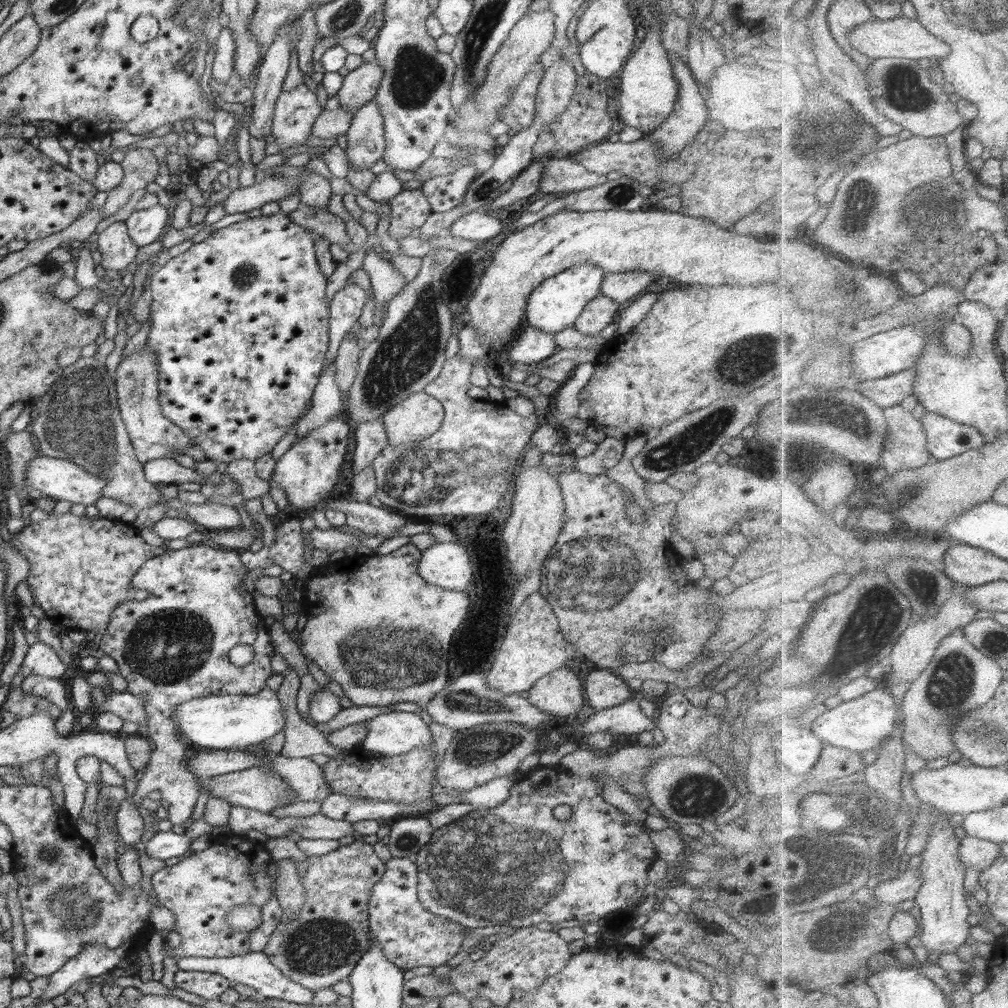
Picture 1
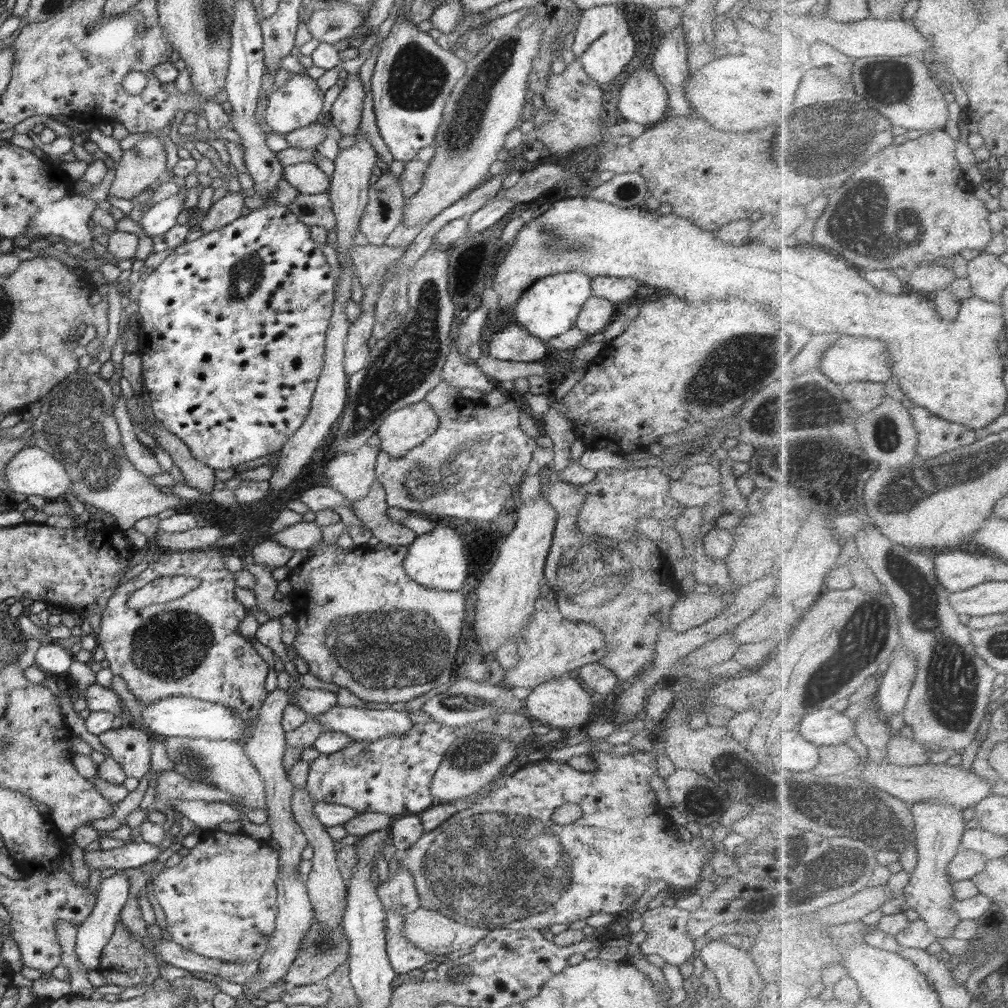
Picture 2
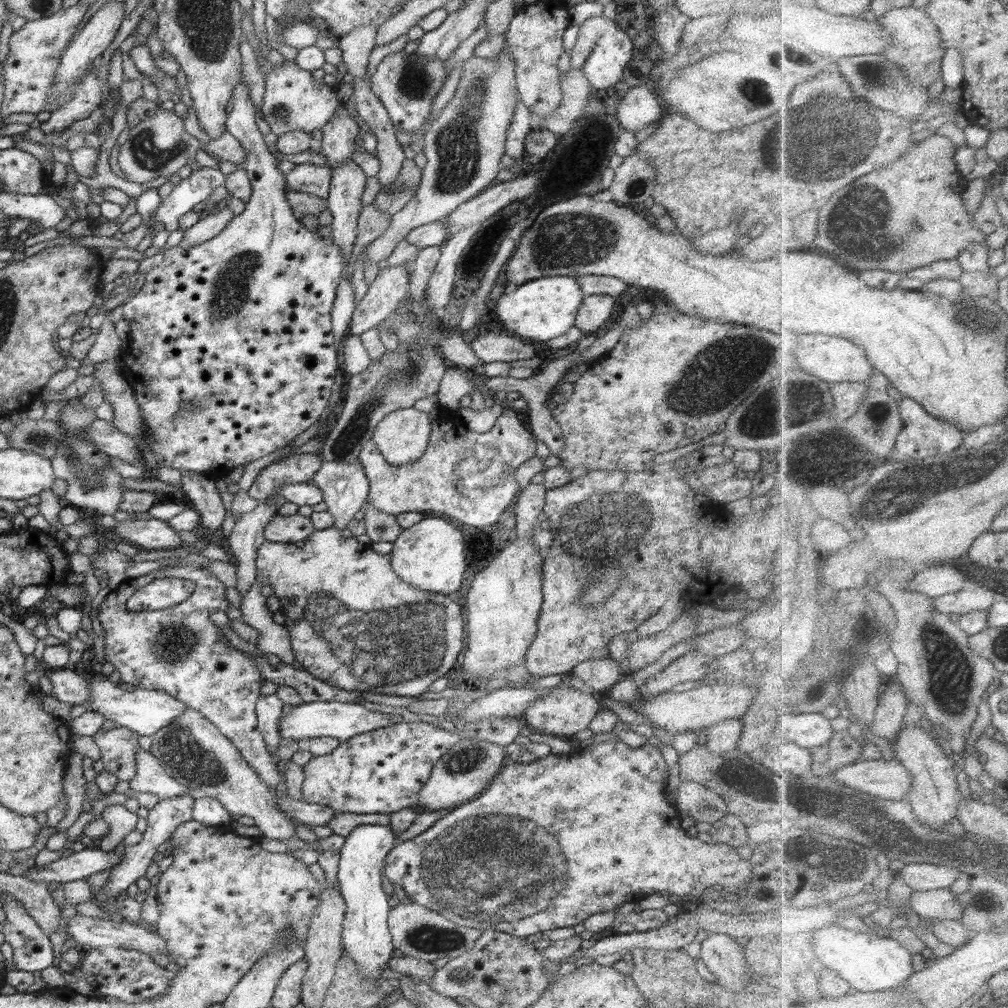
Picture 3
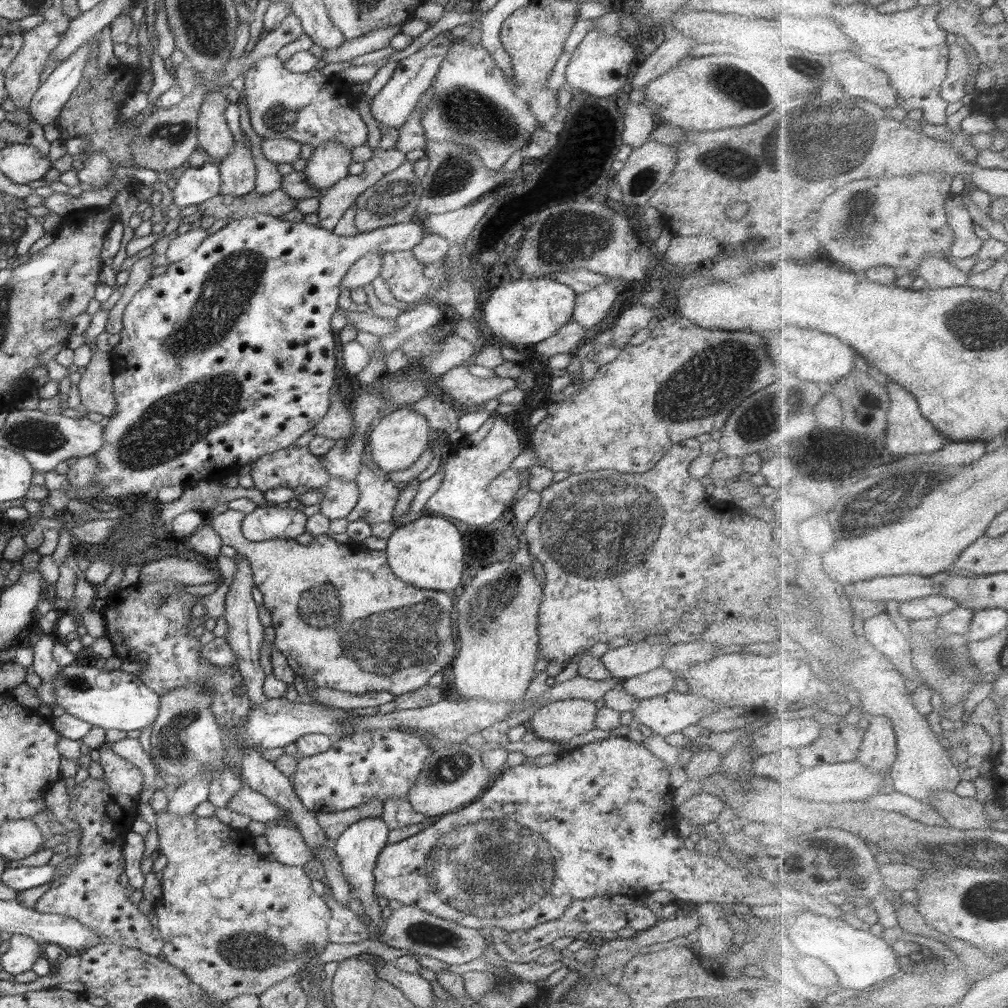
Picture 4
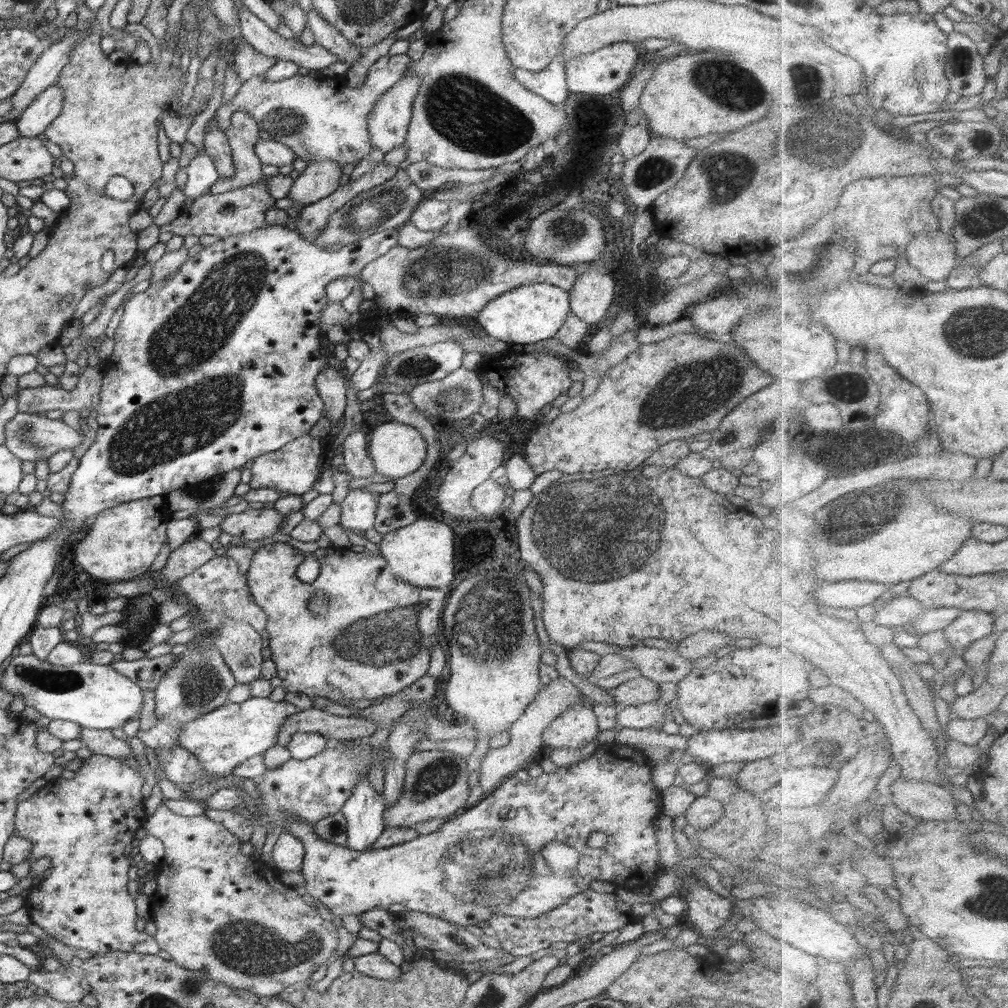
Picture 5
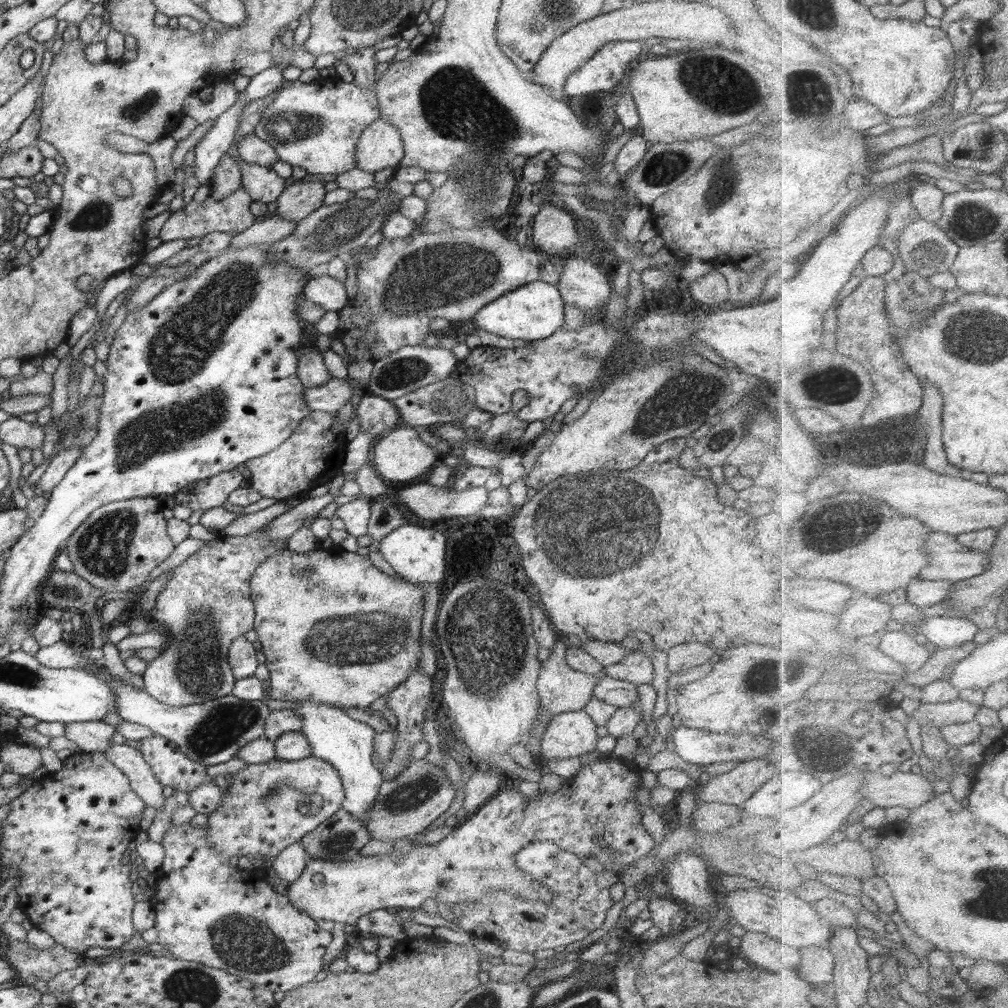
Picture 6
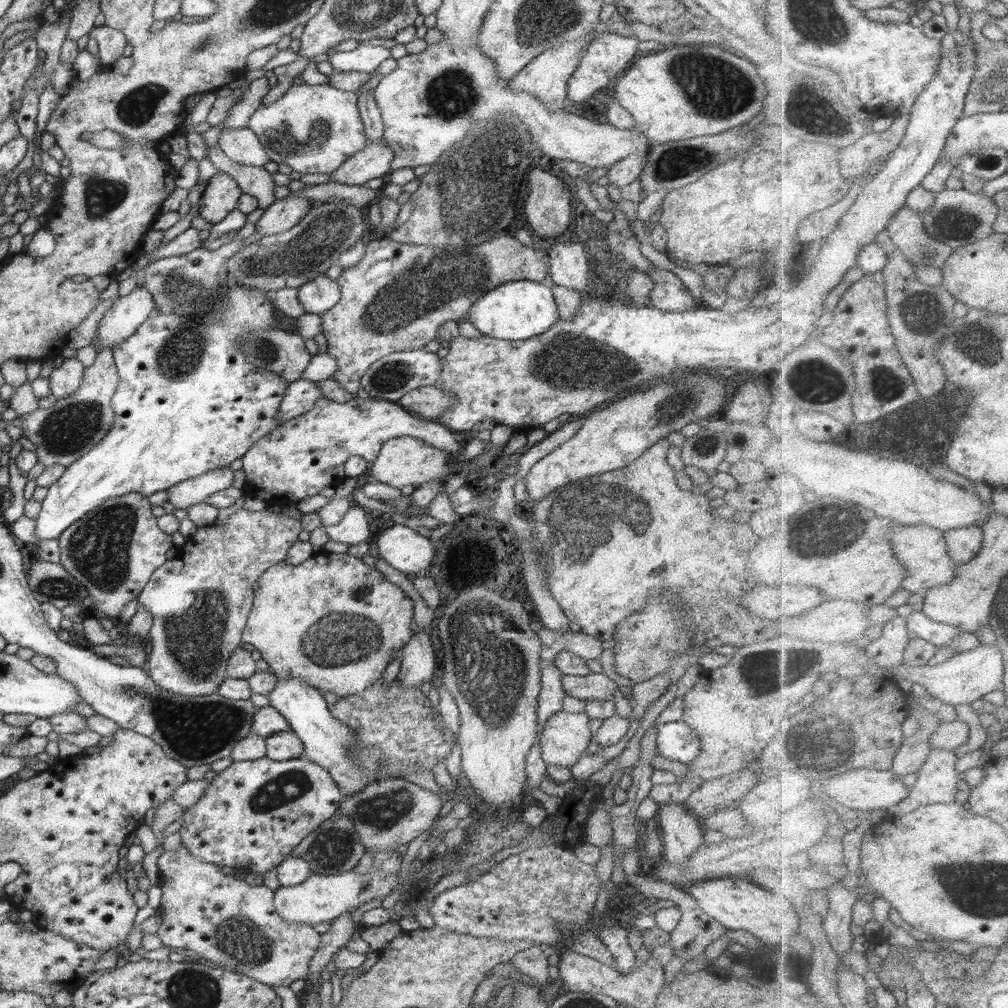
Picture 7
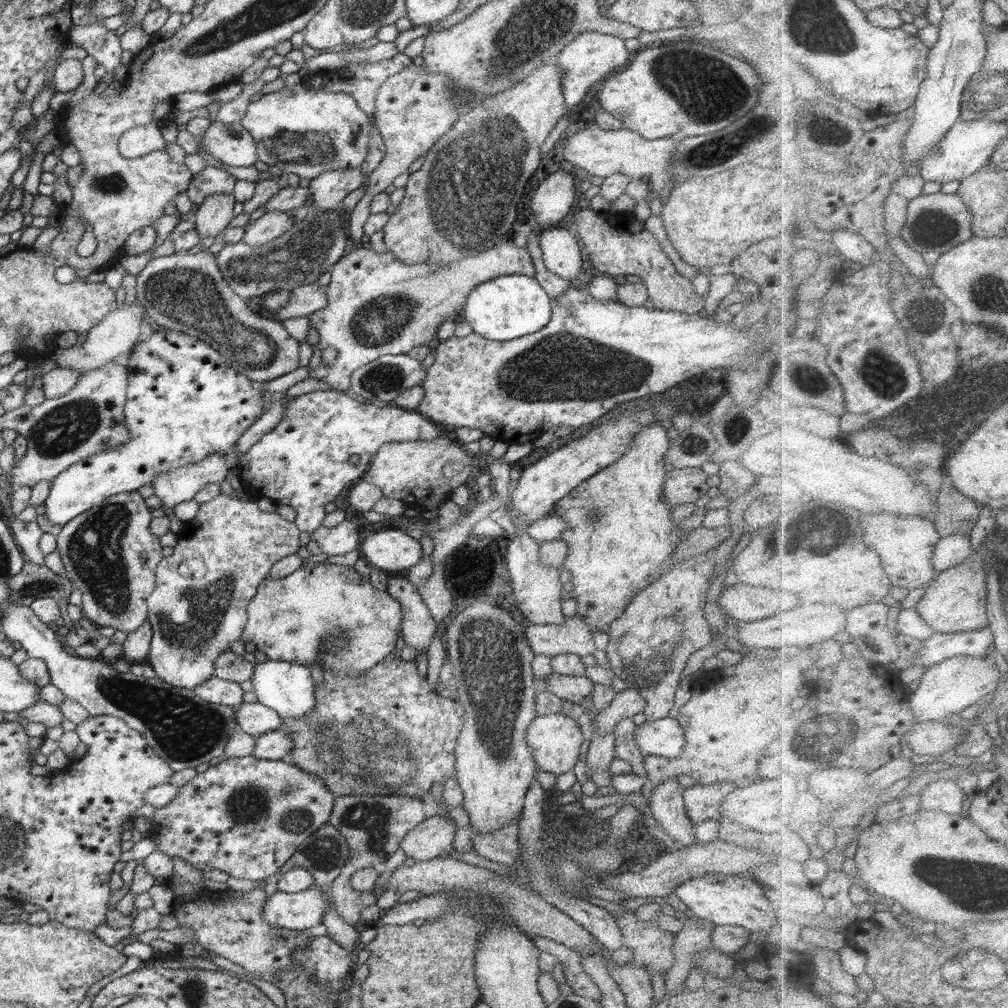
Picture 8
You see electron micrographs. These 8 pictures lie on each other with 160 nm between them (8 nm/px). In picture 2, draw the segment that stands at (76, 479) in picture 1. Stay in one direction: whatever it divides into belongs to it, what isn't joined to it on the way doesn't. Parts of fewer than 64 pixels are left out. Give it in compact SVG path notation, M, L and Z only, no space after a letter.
M24 447L6 464L6 483L10 493L25 494L27 497L42 496L48 502L63 500L67 490L72 490L74 483L70 481L70 475L64 470L64 464L49 456L45 450L34 447Z

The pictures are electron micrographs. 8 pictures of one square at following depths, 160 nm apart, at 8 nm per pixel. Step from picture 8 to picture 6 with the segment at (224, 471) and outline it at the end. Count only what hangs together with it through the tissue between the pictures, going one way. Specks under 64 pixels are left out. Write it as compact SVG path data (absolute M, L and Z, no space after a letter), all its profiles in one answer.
M238 470L222 472L217 476L192 482L175 493L176 505L192 511L219 508L228 500L230 494L237 490L245 478Z

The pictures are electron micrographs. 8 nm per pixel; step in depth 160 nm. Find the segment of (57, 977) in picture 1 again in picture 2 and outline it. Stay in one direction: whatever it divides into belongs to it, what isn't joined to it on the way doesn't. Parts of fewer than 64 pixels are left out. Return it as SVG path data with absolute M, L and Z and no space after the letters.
M115 873L108 878L103 878L95 892L97 899L92 912L88 915L88 918L83 920L77 927L75 952L76 956L78 956L78 960L80 960L80 964L82 964L87 971L98 970L102 950L104 950L104 946L110 942L110 938L113 936L120 919L120 910L124 908L126 900L128 900L128 890L130 890L130 882L128 881L128 875L126 875L126 873Z

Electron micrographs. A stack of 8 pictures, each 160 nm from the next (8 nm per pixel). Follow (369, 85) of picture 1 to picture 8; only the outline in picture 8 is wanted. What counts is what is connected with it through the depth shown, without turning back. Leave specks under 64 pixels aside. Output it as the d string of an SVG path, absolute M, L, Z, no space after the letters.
M267 212L244 227L243 241L250 246L268 244L284 234L294 223L292 215L284 212Z

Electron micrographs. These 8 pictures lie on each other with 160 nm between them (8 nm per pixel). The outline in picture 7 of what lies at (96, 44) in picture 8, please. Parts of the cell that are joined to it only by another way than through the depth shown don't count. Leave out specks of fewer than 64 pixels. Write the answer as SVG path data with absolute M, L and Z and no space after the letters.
M94 26L88 32L88 39L96 40L98 44L99 60L101 65L110 67L123 56L127 46L126 35L120 30L108 26Z

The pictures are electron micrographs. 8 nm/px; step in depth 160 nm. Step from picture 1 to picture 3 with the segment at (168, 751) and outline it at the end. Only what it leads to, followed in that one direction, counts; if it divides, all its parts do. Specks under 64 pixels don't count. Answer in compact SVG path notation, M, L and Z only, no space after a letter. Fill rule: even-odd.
M185 563L178 566L169 566L164 570L155 570L144 576L128 578L120 586L111 590L106 595L104 602L100 604L98 620L104 630L104 654L105 659L114 665L120 672L121 681L132 684L132 688L164 691L166 694L177 698L190 709L201 712L206 720L212 722L219 731L229 738L230 742L244 757L250 768L272 790L283 780L281 770L278 768L278 759L275 759L266 744L262 733L257 729L257 714L255 704L260 696L260 686L264 682L262 672L258 670L255 660L240 649L233 647L222 635L222 627L217 627L210 621L210 615L215 611L226 612L230 603L226 598L227 586L209 573L209 570L200 568L194 563ZM158 578L182 578L196 583L196 588L188 600L176 604L164 611L136 612L127 608L127 601L133 592L150 584Z

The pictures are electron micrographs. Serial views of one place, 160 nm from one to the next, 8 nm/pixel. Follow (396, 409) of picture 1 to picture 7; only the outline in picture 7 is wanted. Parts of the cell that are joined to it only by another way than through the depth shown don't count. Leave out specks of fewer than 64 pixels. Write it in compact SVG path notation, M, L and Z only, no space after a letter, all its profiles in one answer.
M391 438L382 445L378 457L373 460L370 466L370 478L398 489L405 486L422 487L438 478L449 478L454 475L452 468L448 466L448 460L453 456L417 438Z

